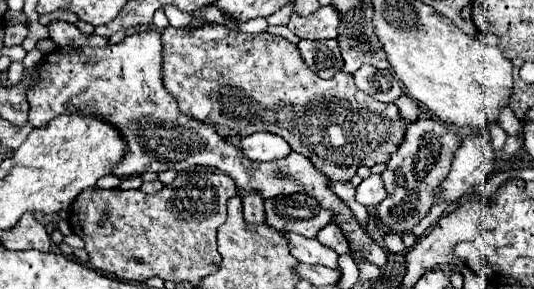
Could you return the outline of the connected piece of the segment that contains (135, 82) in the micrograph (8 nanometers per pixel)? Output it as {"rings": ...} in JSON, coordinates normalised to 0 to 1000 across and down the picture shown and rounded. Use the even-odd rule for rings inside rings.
{"rings":[[[279,97],[272,111],[249,118],[249,125],[234,125],[230,145],[223,152],[200,152],[197,166],[107,166],[103,180],[96,180],[92,194],[84,194],[69,228],[66,228],[66,284],[51,318],[51,346],[54,346],[54,408],[58,429],[66,443],[84,436],[92,415],[99,415],[103,401],[118,394],[118,360],[129,360],[133,381],[155,381],[163,394],[185,394],[193,408],[200,408],[208,429],[215,429],[227,464],[234,471],[242,519],[234,533],[234,547],[215,574],[215,602],[219,609],[260,609],[268,595],[309,595],[316,581],[339,595],[350,581],[365,581],[365,574],[395,574],[406,581],[410,595],[433,609],[448,651],[448,664],[485,664],[493,685],[515,685],[515,678],[541,678],[549,664],[571,664],[582,671],[597,692],[601,713],[616,720],[627,734],[627,768],[639,782],[639,796],[646,803],[646,817],[657,830],[657,865],[665,886],[684,893],[691,907],[702,907],[713,934],[725,927],[725,886],[721,865],[713,851],[702,844],[702,830],[695,830],[684,796],[669,775],[661,734],[642,706],[642,692],[635,692],[616,651],[616,623],[590,588],[590,574],[582,574],[579,547],[567,547],[556,526],[545,526],[537,547],[519,554],[519,561],[474,561],[466,547],[455,540],[455,526],[436,505],[433,491],[418,484],[399,436],[369,422],[354,401],[346,401],[328,339],[309,311],[309,298],[301,291],[301,118],[294,97]]]}

